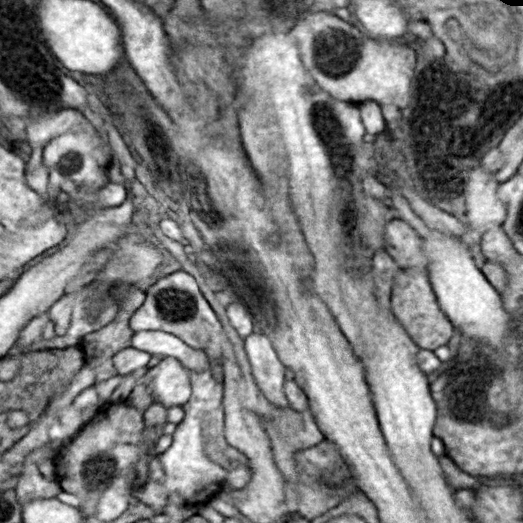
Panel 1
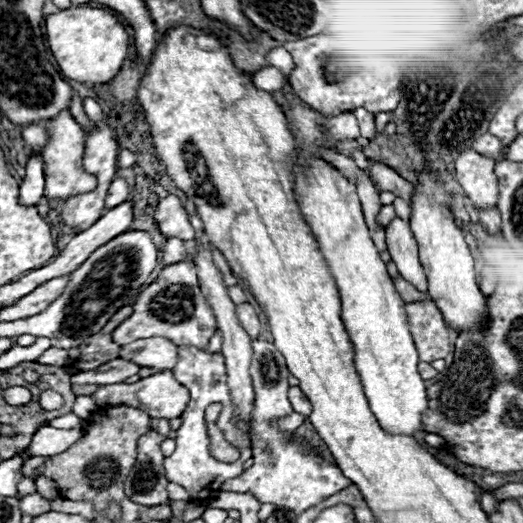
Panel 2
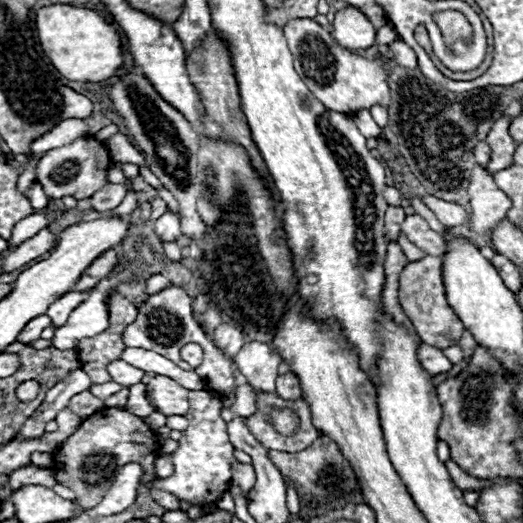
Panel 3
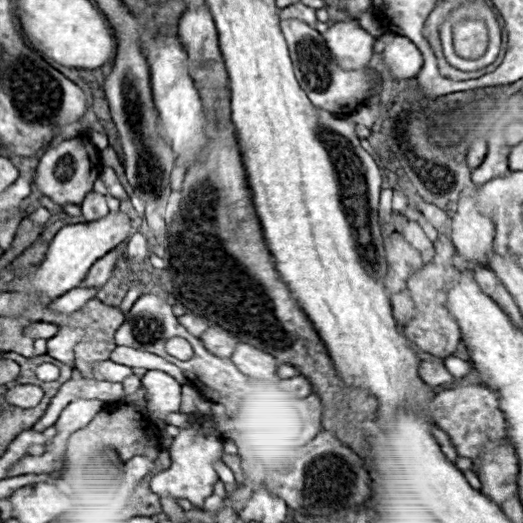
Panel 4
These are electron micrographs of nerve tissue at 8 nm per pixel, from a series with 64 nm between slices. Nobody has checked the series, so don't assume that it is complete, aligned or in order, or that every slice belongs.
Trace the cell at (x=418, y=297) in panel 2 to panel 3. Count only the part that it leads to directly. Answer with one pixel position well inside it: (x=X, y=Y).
(x=396, y=262)

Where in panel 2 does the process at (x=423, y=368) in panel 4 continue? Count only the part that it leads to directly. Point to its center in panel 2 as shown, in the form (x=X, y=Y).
(x=426, y=371)

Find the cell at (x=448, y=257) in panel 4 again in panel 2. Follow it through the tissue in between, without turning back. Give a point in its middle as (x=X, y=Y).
(x=432, y=341)

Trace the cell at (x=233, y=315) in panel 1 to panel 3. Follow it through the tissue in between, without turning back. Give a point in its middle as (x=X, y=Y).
(x=229, y=337)

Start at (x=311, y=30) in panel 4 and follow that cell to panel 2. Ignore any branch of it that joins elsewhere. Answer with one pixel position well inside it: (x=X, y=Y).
(x=334, y=78)

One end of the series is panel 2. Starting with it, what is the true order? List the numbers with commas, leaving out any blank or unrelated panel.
2, 1, 3, 4

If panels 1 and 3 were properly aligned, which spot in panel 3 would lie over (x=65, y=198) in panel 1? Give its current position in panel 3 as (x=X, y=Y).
(x=59, y=206)

